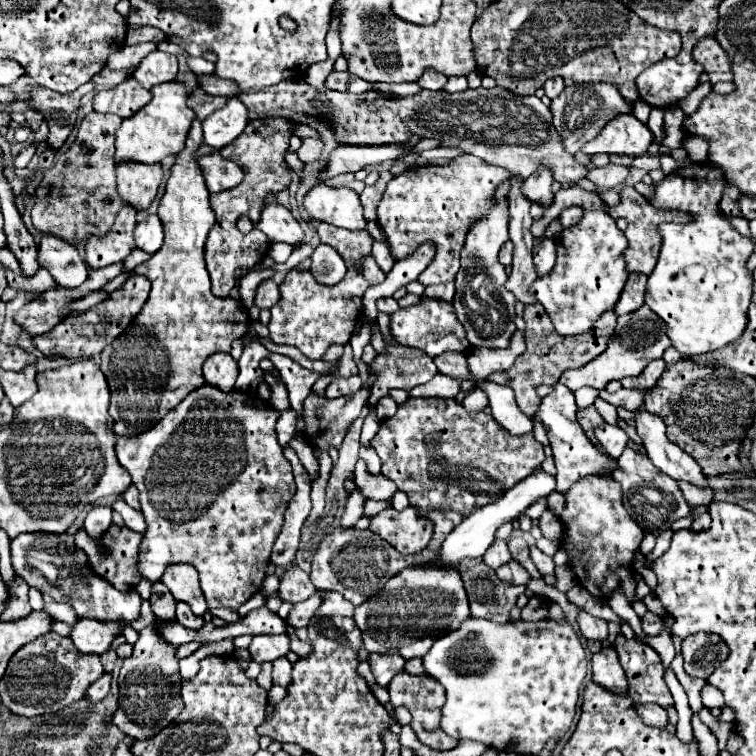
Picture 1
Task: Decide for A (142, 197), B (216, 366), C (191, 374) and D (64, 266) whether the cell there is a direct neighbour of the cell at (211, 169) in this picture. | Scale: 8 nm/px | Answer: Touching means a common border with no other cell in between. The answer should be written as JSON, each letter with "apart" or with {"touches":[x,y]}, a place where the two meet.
{"A":"apart","B":"apart","C":{"touches":[202,176]},"D":"apart"}

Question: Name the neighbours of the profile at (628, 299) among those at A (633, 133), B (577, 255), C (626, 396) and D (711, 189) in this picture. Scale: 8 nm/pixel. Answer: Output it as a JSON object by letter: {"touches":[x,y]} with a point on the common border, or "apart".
{"A":"apart","B":{"touches":[620,291]},"C":"apart","D":{"touches":[644,289]}}

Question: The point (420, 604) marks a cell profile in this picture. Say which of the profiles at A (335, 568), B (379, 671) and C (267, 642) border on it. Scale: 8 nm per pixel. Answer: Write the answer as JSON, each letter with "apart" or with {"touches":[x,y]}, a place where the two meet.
{"A":{"touches":[386,582]},"B":{"touches":[389,653]},"C":"apart"}

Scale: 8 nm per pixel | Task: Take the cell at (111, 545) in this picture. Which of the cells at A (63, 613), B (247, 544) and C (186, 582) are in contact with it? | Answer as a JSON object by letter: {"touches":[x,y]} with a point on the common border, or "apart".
{"A":"apart","B":{"touches":[138,558]},"C":"apart"}

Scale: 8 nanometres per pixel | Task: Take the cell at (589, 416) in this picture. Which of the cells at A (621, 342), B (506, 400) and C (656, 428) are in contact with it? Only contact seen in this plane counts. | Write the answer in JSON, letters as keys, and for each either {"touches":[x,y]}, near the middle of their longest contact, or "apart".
{"A":"apart","B":"apart","C":"apart"}

